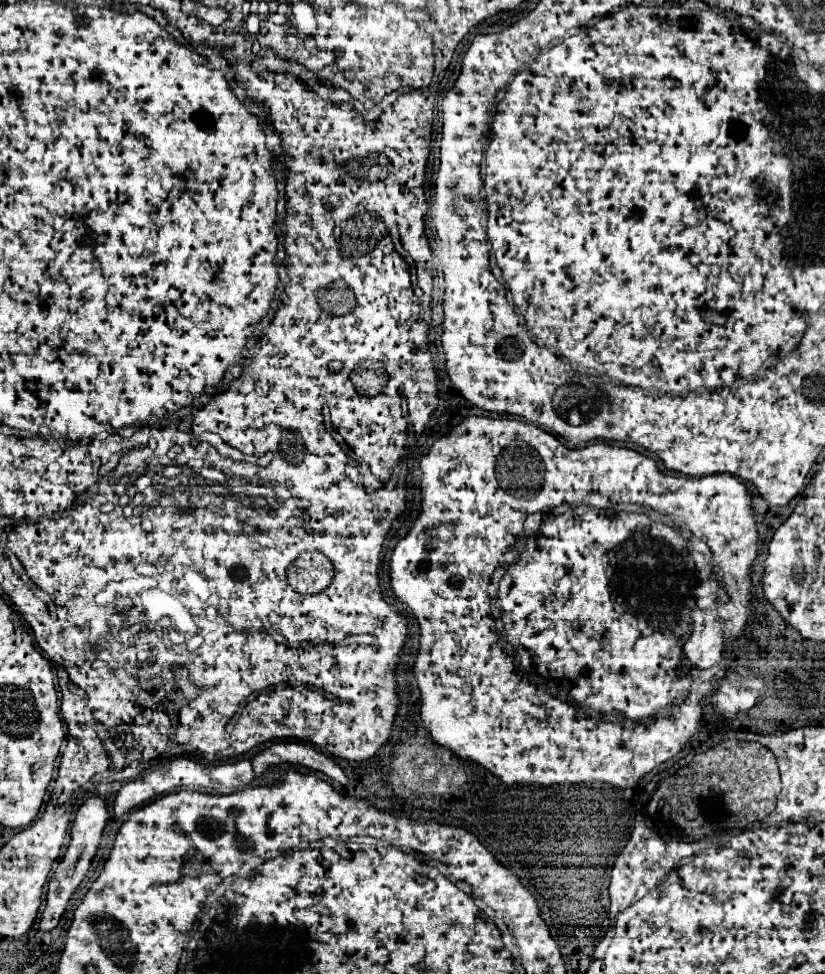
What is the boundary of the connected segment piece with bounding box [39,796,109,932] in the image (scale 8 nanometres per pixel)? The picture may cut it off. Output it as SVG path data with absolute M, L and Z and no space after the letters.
M89 796L89 798L81 804L81 808L77 810L75 820L73 820L73 824L71 824L71 844L69 844L69 848L67 848L67 854L65 854L63 860L57 864L57 870L53 872L53 876L51 876L51 880L49 880L47 904L45 904L45 910L43 910L43 918L41 918L41 922L39 922L39 928L41 928L43 932L53 930L53 928L59 924L59 920L61 920L67 904L69 904L69 898L73 896L73 892L75 892L75 890L79 888L79 884L83 882L83 878L85 878L85 874L87 874L87 870L89 870L89 866L91 866L97 850L99 850L101 834L103 834L103 830L105 830L107 820L109 820L109 810L107 810L105 798L101 798L101 796Z

